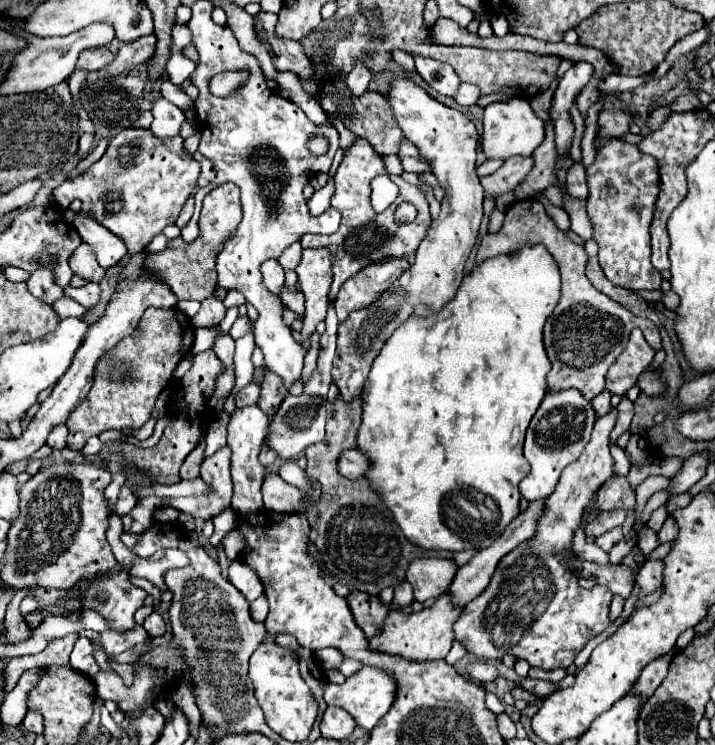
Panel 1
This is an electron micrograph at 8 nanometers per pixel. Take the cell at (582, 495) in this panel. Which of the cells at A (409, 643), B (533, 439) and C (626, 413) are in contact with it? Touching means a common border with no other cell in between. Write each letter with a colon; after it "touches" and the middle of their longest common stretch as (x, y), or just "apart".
A: touches (456, 622)
B: touches (575, 459)
C: touches (614, 424)

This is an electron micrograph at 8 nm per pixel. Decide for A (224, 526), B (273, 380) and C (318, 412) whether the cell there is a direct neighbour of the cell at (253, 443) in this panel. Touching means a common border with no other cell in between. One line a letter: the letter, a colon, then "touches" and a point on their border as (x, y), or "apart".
A: touches (234, 510)
B: touches (263, 410)
C: touches (267, 431)

